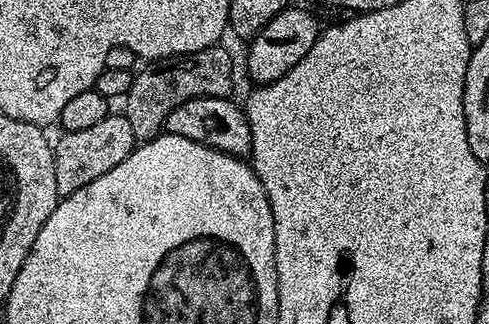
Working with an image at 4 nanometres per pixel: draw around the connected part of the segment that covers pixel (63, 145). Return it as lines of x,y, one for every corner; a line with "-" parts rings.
111,115
100,119
100,123
88,127
85,131
63,132
59,141
53,142
54,166
56,167
56,191
59,198
80,191
80,187
88,187
92,179
100,179
107,171
112,171
136,147
132,135
132,123
128,123
125,115

